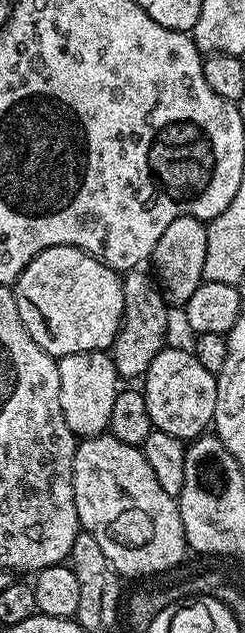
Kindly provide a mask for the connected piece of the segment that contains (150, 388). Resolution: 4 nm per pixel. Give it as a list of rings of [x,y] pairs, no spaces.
[[[164,347],[152,359],[144,374],[144,392],[148,403],[148,415],[152,415],[155,429],[168,435],[176,435],[184,443],[203,436],[211,428],[216,411],[218,378],[203,367],[189,348]]]

